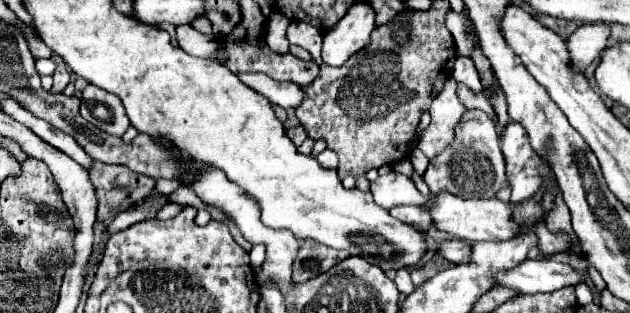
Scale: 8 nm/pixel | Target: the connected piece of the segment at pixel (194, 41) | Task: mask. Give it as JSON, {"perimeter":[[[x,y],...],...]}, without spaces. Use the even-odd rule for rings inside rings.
{"perimeter":[[[191,24],[176,27],[176,33],[178,33],[178,43],[186,53],[204,59],[212,59],[212,55],[216,55],[214,51],[218,47],[218,39],[214,35],[202,35]]]}

